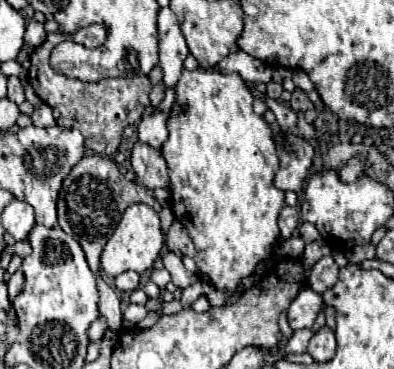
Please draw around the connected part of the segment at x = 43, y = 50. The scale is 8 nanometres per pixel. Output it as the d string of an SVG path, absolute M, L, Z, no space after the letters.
M90 25L84 29L78 29L72 35L54 32L46 37L46 41L34 49L30 55L30 69L28 69L28 81L34 87L36 95L48 103L50 107L56 107L60 111L60 119L56 121L62 127L74 127L80 129L80 133L86 139L86 147L92 149L98 155L112 157L118 151L118 145L122 141L122 131L126 125L134 125L140 121L144 113L144 101L150 101L148 95L152 91L152 83L146 75L131 75L130 77L116 77L116 79L102 79L98 83L84 83L66 75L60 75L50 67L50 53L52 49L62 41L74 41L84 43L84 47L100 47L104 43L104 25Z

